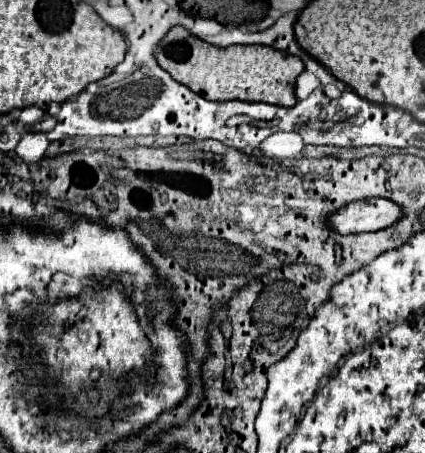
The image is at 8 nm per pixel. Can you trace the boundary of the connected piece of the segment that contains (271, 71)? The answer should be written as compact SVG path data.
M173 26L157 44L157 64L169 72L179 84L185 84L195 94L213 100L243 100L267 102L275 106L295 106L295 80L303 72L303 62L297 56L285 54L269 46L229 46L219 48L195 38L183 26Z

